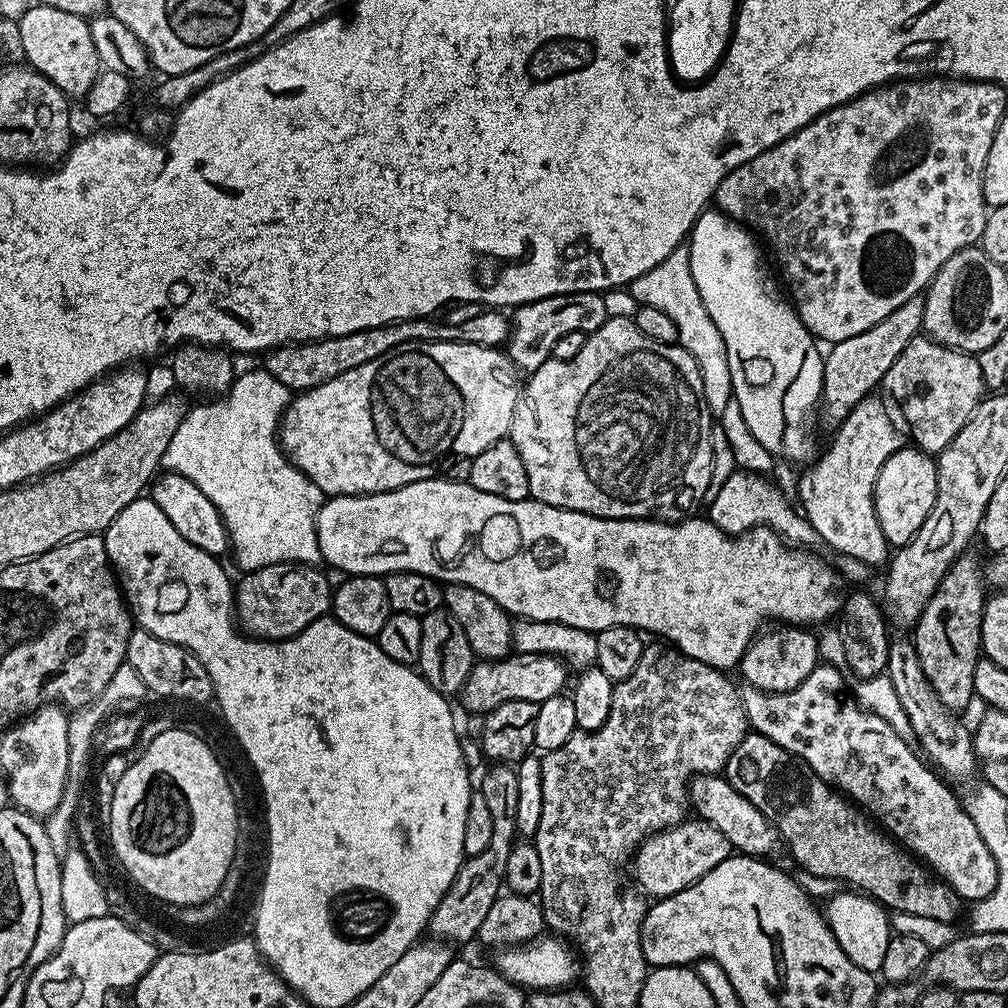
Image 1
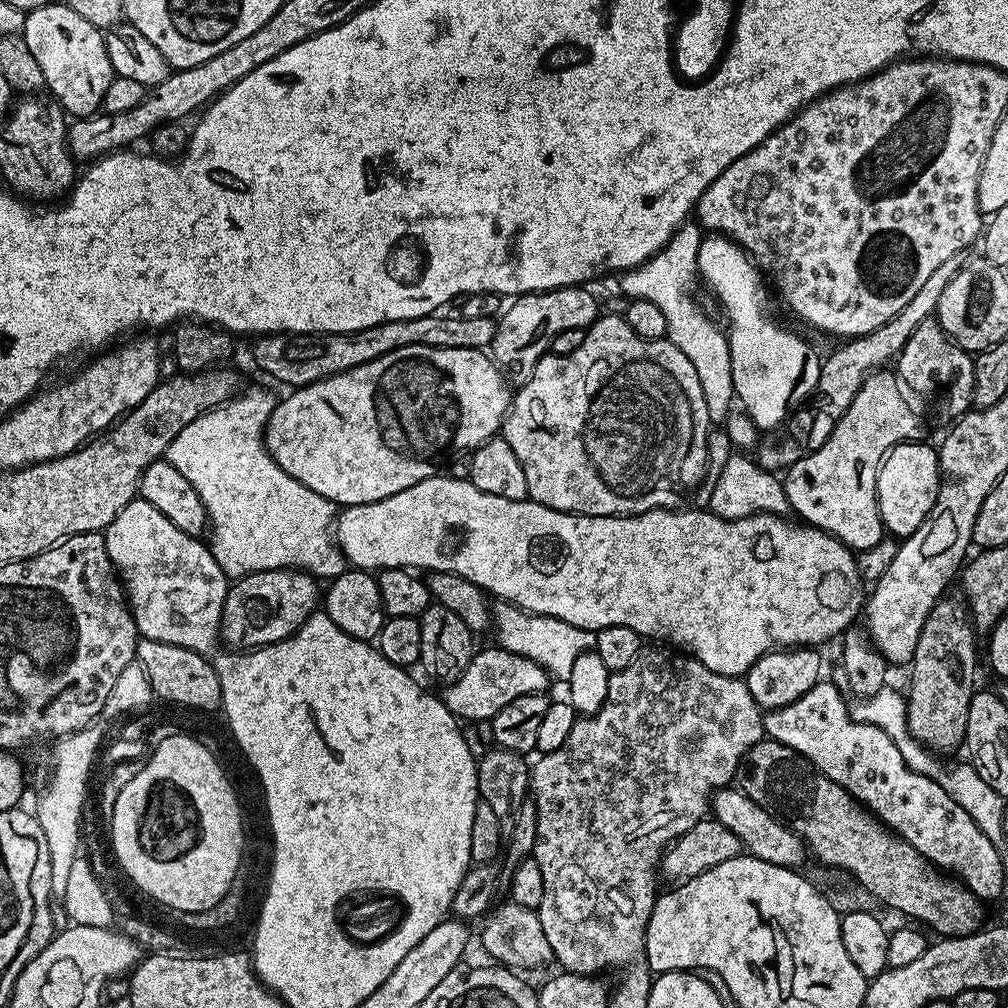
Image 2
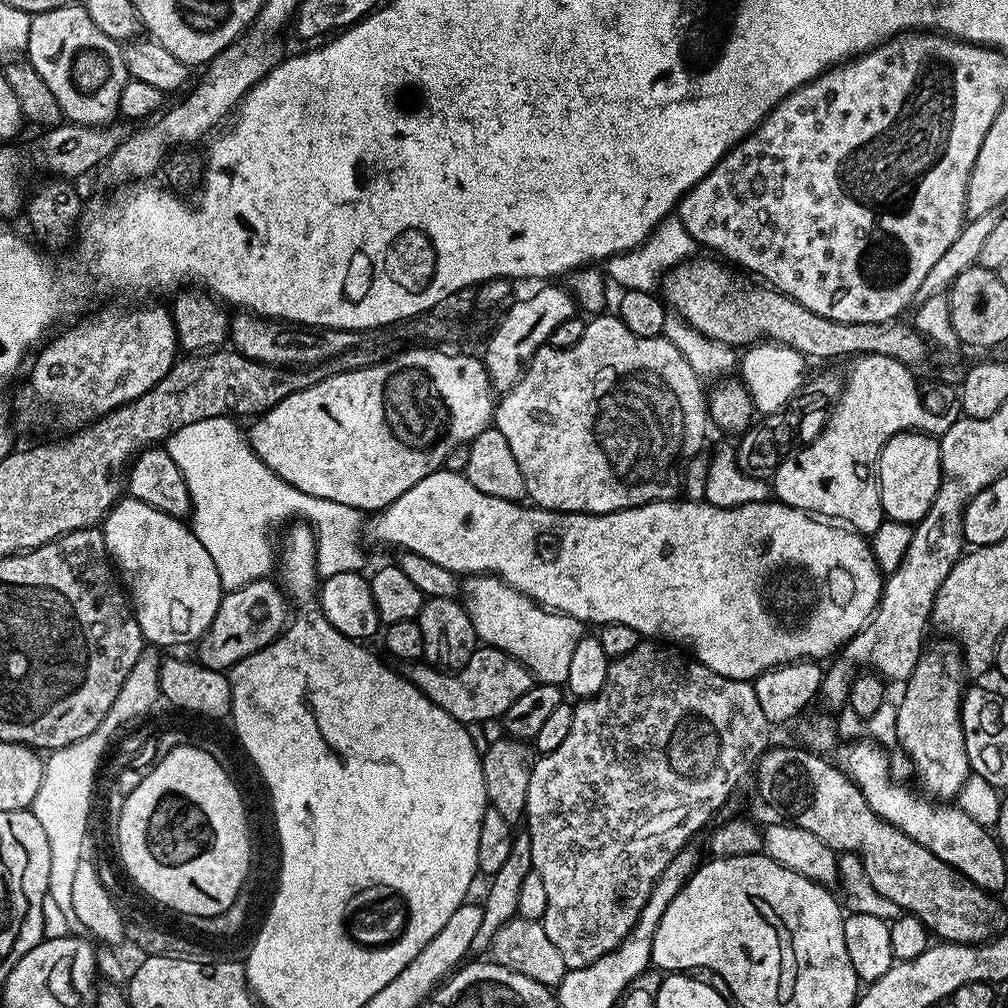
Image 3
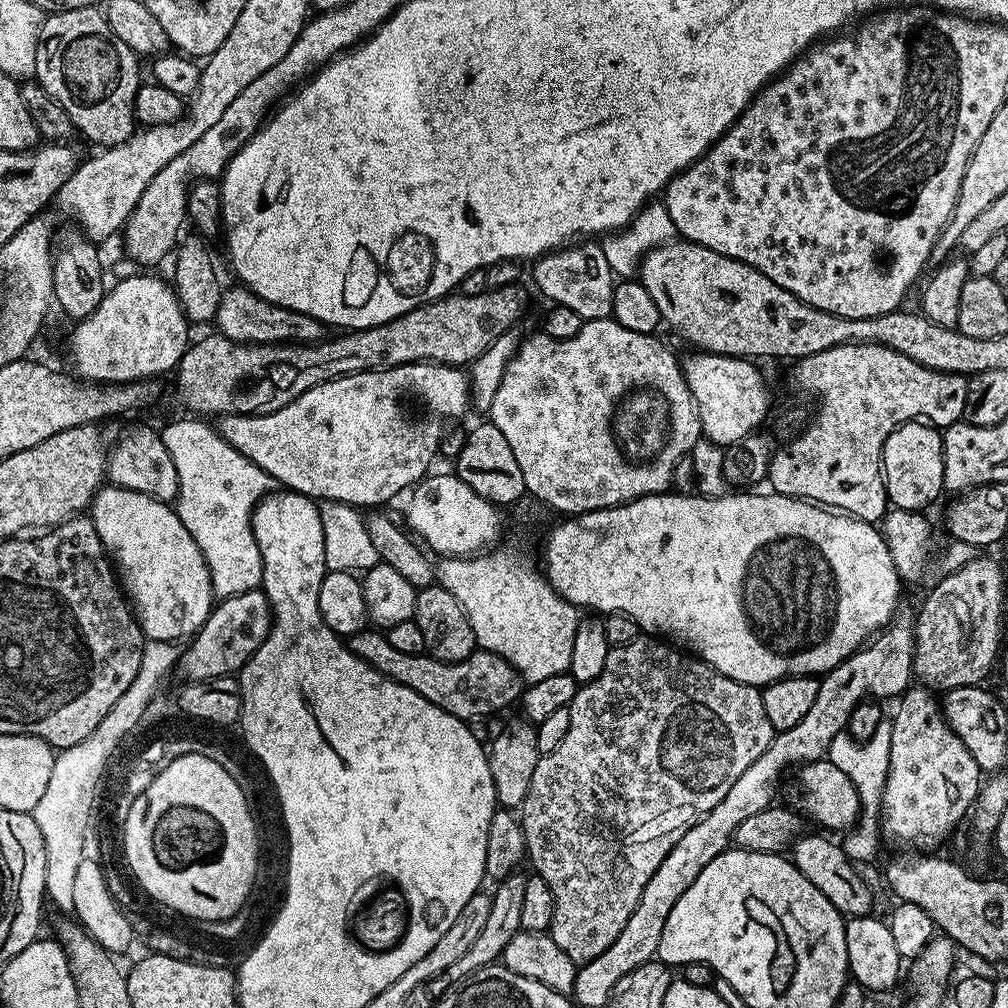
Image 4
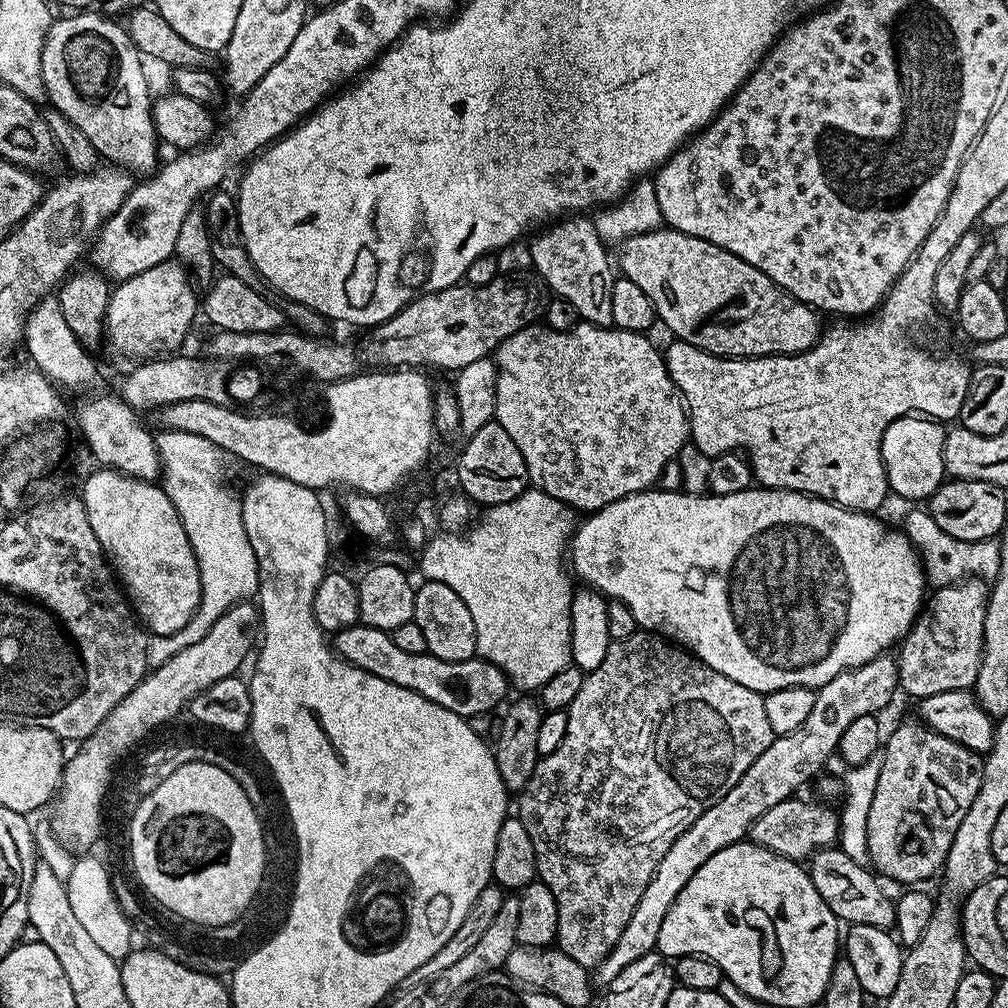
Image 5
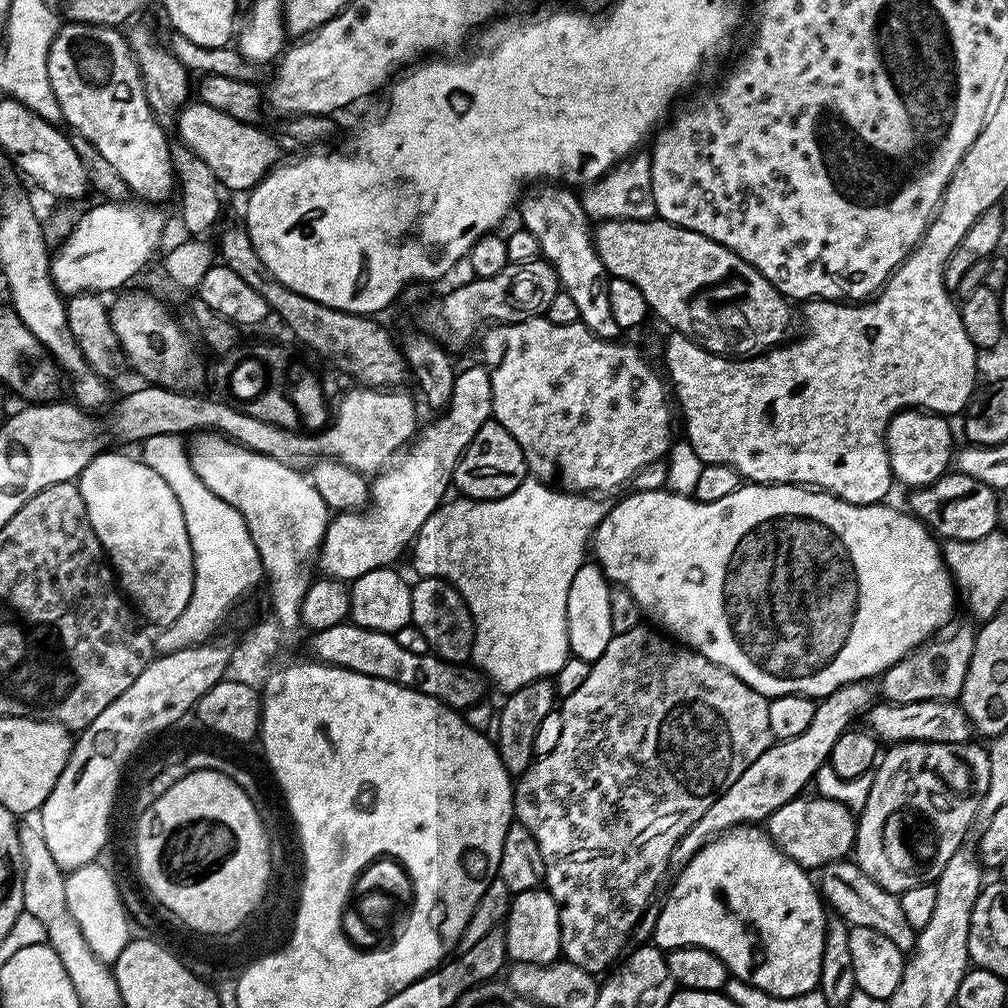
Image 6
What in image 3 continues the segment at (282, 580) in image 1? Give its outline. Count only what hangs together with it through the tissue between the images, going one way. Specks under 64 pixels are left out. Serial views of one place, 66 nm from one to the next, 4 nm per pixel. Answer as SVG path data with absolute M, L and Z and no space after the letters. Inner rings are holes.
M275 579L255 580L241 588L225 591L211 626L198 641L199 663L216 672L233 668L242 658L270 646L270 642L280 637L289 620L290 601Z

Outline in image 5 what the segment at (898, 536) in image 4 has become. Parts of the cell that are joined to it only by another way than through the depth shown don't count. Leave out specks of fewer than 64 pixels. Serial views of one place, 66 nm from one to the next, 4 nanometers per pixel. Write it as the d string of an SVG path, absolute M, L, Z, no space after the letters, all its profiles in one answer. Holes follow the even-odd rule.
M923 507L913 508L916 509L904 516L902 531L916 549L924 566L927 583L933 589L959 584L965 578L979 578L988 582L996 577L1000 566L999 539L966 542L962 538L950 538L950 534L939 528L938 522L934 522L934 518L930 518L930 514Z

